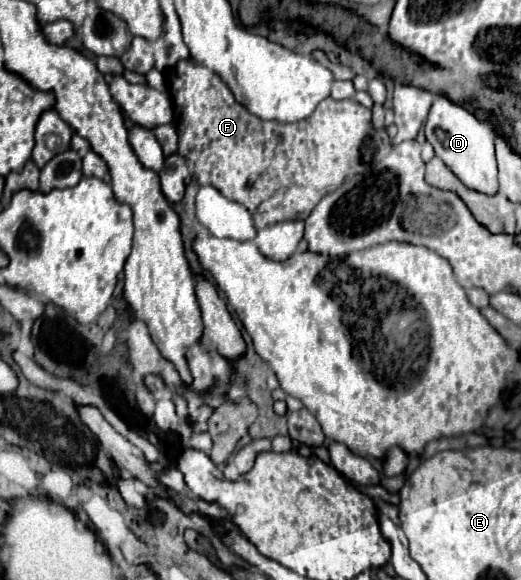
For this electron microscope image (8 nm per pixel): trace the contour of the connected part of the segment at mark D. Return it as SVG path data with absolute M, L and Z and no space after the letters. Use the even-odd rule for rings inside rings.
M436 96L432 110L428 114L428 120L426 120L426 140L432 144L436 156L444 160L448 168L452 168L454 176L466 188L480 190L486 194L498 192L492 136L494 136L492 126L486 118L478 118L474 112L450 100L448 96Z

